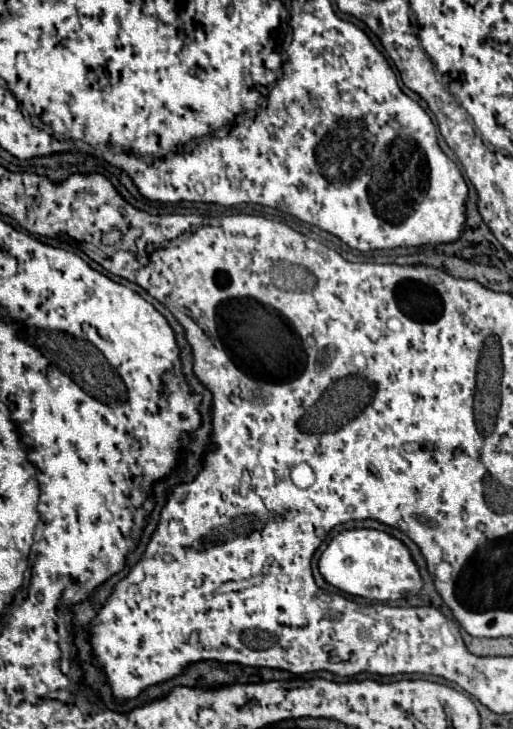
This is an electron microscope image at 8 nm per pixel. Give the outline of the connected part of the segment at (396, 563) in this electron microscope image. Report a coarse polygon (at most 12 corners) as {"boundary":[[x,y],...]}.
{"boundary":[[376,529],[336,535],[318,569],[336,589],[396,601],[422,587],[406,545]]}

